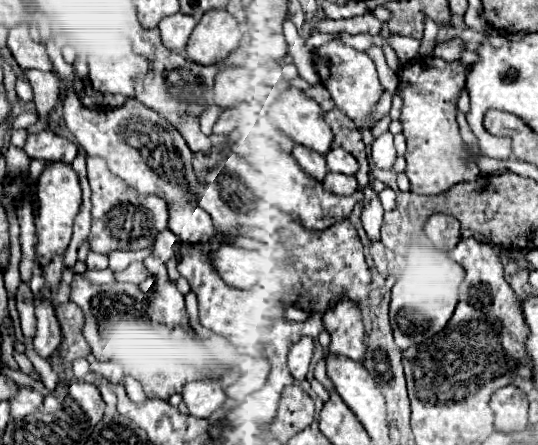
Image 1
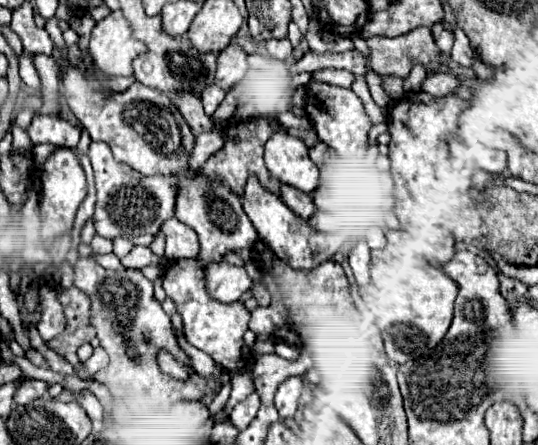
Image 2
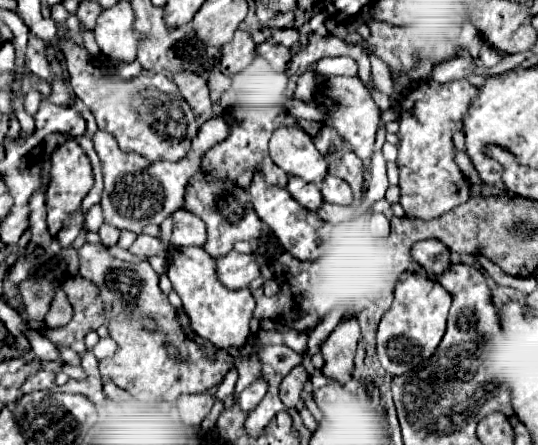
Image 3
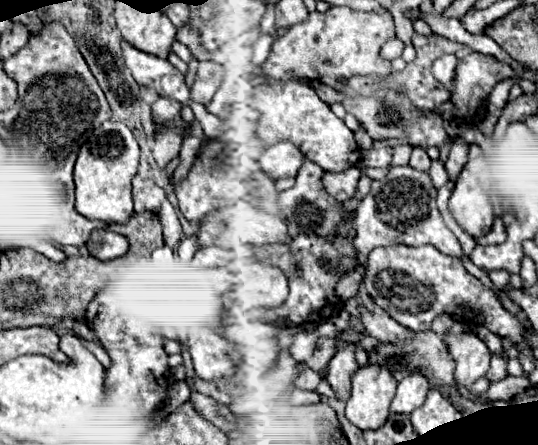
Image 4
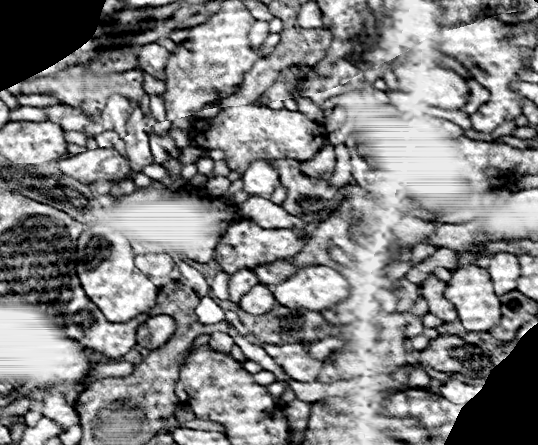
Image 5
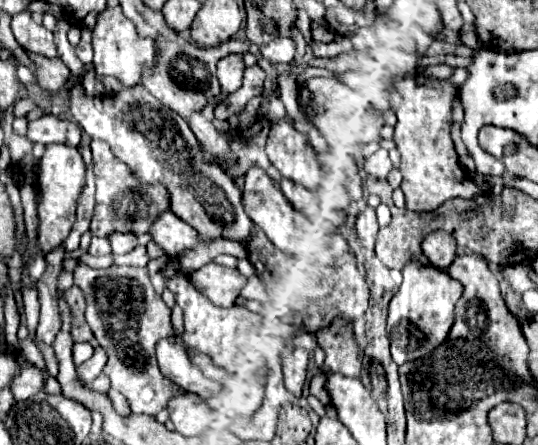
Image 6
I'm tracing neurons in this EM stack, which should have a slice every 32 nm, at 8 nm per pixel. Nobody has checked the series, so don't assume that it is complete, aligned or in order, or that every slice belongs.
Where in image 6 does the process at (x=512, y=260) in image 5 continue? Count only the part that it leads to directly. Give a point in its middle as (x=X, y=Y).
(x=180, y=13)

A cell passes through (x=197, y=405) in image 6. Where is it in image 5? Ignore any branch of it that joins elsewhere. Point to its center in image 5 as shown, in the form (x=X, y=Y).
(x=150, y=59)

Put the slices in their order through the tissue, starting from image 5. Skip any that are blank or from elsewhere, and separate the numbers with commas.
5, 4, 3, 2, 1, 6

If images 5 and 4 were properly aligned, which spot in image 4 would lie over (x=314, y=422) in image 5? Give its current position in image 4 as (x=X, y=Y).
(x=182, y=410)

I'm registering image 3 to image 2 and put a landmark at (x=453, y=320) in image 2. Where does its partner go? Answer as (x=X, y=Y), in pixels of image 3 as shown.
(x=447, y=331)

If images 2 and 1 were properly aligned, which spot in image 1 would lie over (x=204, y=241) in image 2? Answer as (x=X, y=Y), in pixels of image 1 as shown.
(x=219, y=223)

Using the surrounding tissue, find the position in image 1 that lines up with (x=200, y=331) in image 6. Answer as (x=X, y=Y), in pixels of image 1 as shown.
(x=214, y=314)

